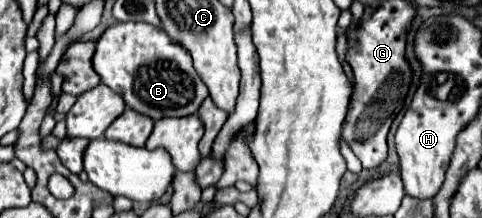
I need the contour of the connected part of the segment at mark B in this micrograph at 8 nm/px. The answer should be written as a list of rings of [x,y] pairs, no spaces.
[[[144,22],[114,24],[96,40],[92,66],[102,84],[116,90],[132,110],[150,116],[152,120],[164,116],[196,114],[200,104],[208,98],[208,88],[192,68],[190,54],[176,46],[162,28]]]

